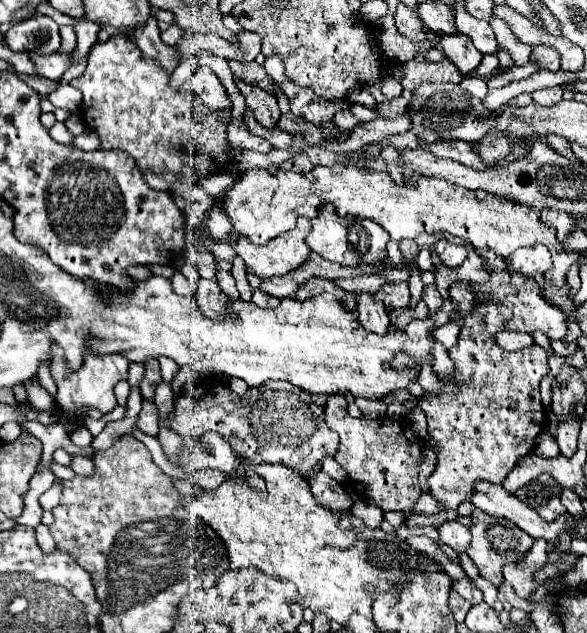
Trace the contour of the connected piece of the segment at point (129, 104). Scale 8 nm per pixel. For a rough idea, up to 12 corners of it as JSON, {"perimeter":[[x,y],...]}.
{"perimeter":[[124,36],[88,52],[82,118],[140,172],[206,178],[242,154]]}

